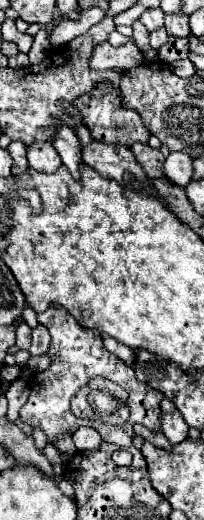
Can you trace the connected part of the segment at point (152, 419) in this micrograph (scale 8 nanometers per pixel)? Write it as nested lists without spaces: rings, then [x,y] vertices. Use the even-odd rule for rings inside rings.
[[[50,306],[46,312],[38,314],[38,322],[42,326],[46,326],[50,336],[52,336],[52,344],[50,344],[48,354],[52,354],[56,358],[56,362],[52,362],[52,366],[48,370],[32,374],[32,378],[28,380],[30,398],[20,410],[20,418],[26,424],[30,424],[32,428],[42,428],[48,436],[48,442],[52,442],[56,436],[60,436],[64,432],[72,434],[80,426],[92,426],[100,432],[102,440],[112,442],[118,448],[132,446],[132,438],[134,438],[132,426],[136,422],[146,426],[152,432],[160,432],[160,424],[158,424],[160,422],[160,400],[164,398],[164,394],[156,392],[154,388],[150,388],[144,382],[138,382],[134,376],[134,370],[128,364],[124,364],[122,360],[118,360],[116,356],[112,356],[104,348],[98,330],[82,328],[64,308],[54,308],[54,306]],[[94,376],[106,376],[130,392],[130,408],[132,408],[130,420],[126,420],[120,426],[110,426],[110,424],[104,424],[100,420],[80,420],[76,416],[70,416],[70,394],[76,394]]]

